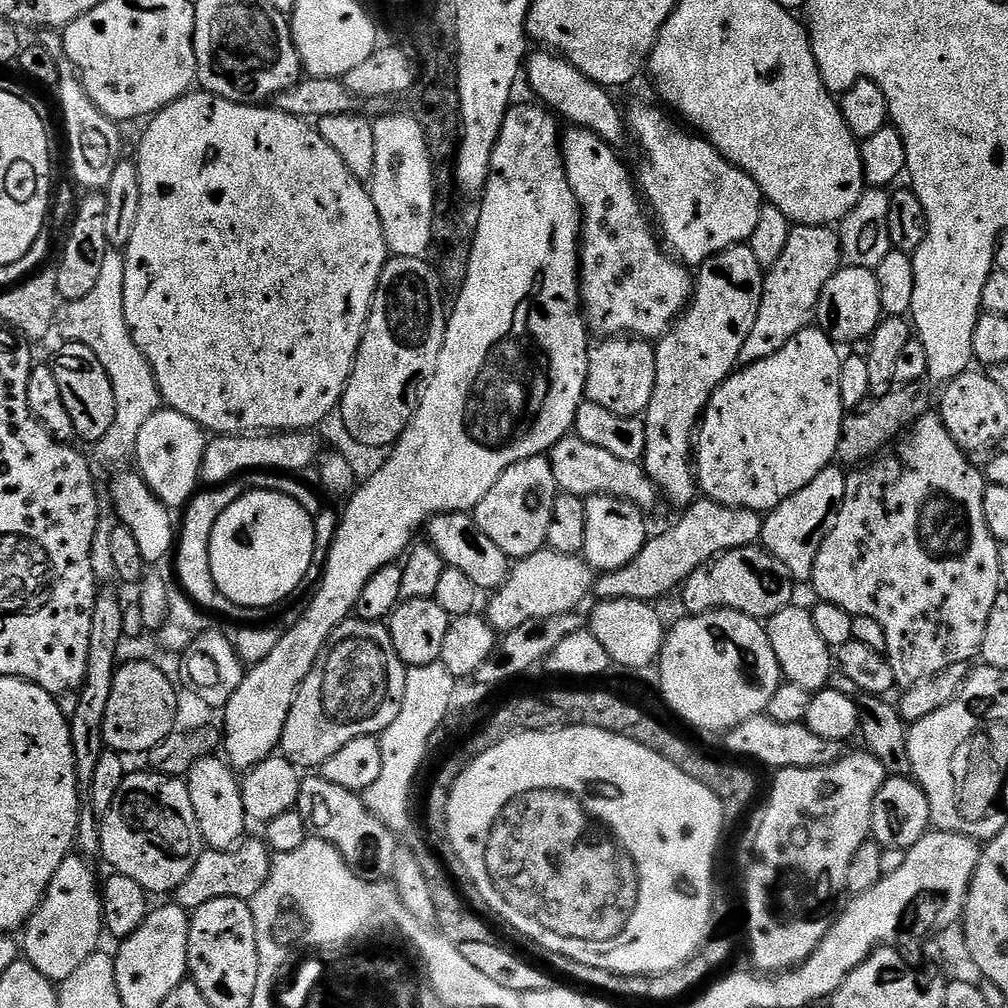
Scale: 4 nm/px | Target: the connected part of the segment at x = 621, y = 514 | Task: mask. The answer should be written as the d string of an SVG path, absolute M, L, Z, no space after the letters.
M590 496L584 500L584 509L586 510L586 542L582 559L597 573L625 568L650 538L648 524L644 521L645 509L628 500L613 496Z

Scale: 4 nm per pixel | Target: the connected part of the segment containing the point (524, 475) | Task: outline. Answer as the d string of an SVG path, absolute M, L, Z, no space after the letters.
M547 455L526 458L510 466L490 486L490 494L478 502L474 509L476 525L513 561L539 552L548 542L548 527L554 514L554 502L558 495L552 461Z

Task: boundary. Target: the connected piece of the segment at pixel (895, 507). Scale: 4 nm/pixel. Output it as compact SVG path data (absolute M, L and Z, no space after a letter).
M925 414L918 417L887 451L877 455L867 466L847 473L846 494L835 514L832 529L828 531L818 550L818 558L814 558L810 587L820 595L817 597L821 601L831 601L847 612L874 618L874 622L878 622L878 626L884 628L888 647L886 655L892 661L892 669L897 681L900 682L908 682L921 676L933 676L946 670L951 664L972 662L972 659L975 661L982 646L982 634L986 632L986 622L990 618L990 610L994 610L994 602L1002 591L1000 567L998 566L1000 544L990 534L990 530L986 526L986 518L982 515L982 494L986 487L986 481L983 471L979 467L975 468L968 460L971 459L958 447L954 438L950 438L939 415Z

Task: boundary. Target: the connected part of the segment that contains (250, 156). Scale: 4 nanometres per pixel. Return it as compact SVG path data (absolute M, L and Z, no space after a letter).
M193 90L187 96L178 98L173 104L156 113L147 121L147 124L148 129L145 130L144 137L140 140L140 149L137 150L136 156L134 155L134 163L138 170L138 182L142 186L142 199L138 201L138 219L134 221L134 234L130 234L128 247L123 249L124 265L126 266L124 305L126 306L126 326L130 326L130 334L134 338L134 342L138 342L138 350L142 350L142 354L146 354L146 358L154 370L154 378L158 382L161 401L178 414L186 414L186 418L198 422L201 428L212 434L238 436L269 432L299 432L315 429L315 424L323 425L330 412L339 405L342 394L346 390L358 354L358 346L362 342L362 334L366 330L372 299L376 293L384 264L390 258L388 243L384 237L382 222L378 218L378 210L372 201L371 191L366 187L365 181L350 174L346 162L342 162L340 155L320 137L319 131L309 121L280 112L274 106L235 104L233 100L215 96L213 92Z

